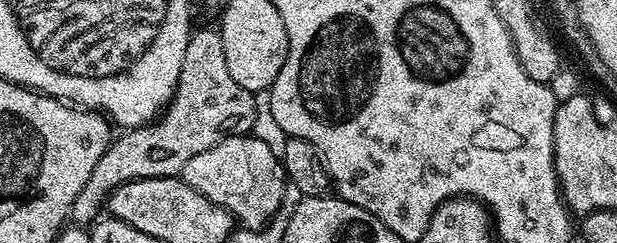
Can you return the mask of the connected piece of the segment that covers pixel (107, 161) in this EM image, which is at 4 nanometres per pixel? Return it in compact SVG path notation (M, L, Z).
M197 28L188 39L188 46L182 59L182 71L178 75L176 90L168 108L162 116L150 121L139 129L129 129L121 132L108 146L108 150L98 159L98 167L90 171L90 179L86 179L86 187L74 199L72 204L71 220L81 227L88 227L101 216L105 208L108 196L118 187L122 187L131 181L138 179L154 179L155 177L180 177L182 167L199 155L201 151L210 151L214 143L222 143L227 137L242 137L253 132L255 127L255 99L250 91L238 87L230 75L230 67L226 67L226 50L222 48L222 35L219 28Z

